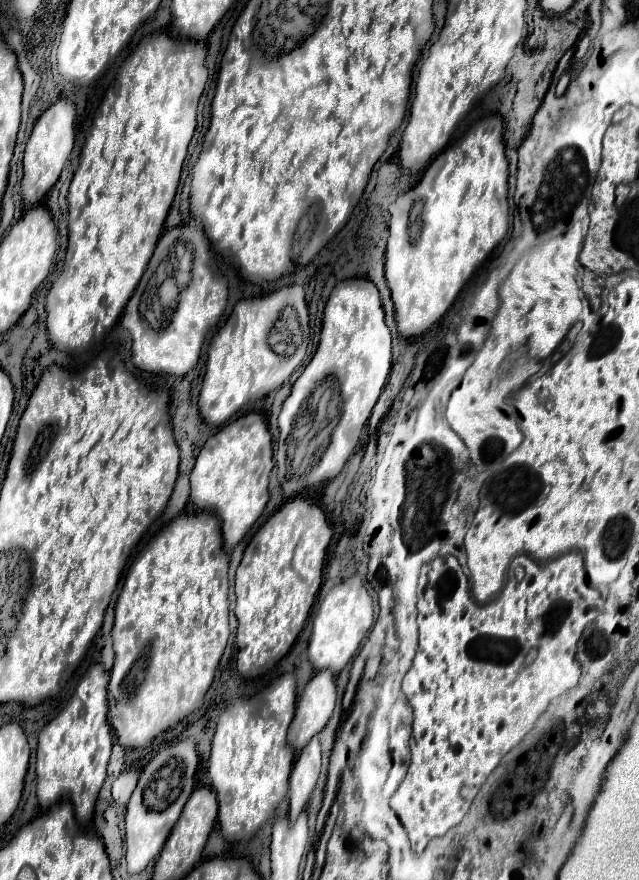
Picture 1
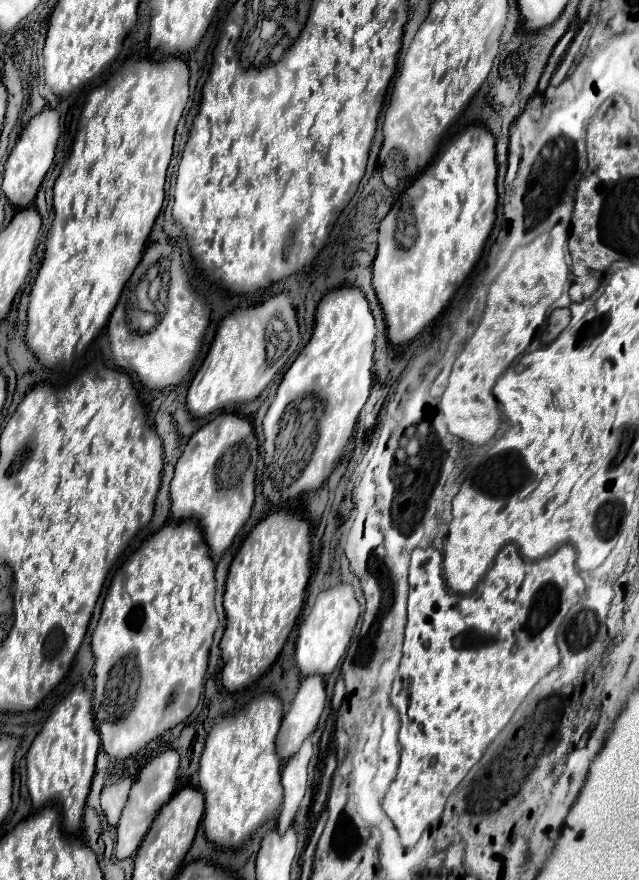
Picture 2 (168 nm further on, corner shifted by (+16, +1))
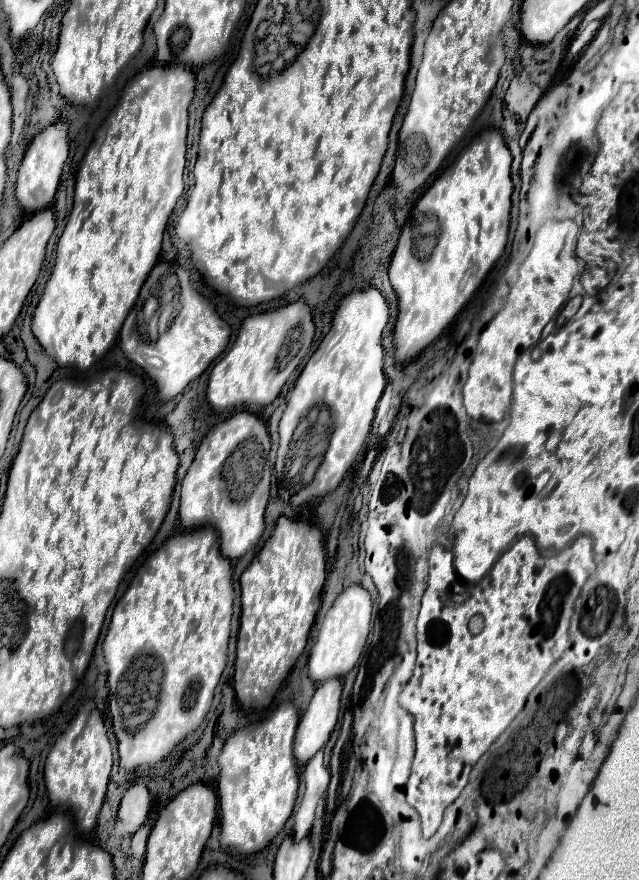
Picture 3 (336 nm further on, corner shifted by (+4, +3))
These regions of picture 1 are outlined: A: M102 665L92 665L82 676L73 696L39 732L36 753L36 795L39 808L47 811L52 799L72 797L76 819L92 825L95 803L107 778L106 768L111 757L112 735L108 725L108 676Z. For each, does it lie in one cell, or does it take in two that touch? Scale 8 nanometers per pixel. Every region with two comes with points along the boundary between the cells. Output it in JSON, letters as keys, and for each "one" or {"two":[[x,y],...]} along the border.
{"A":"one"}

